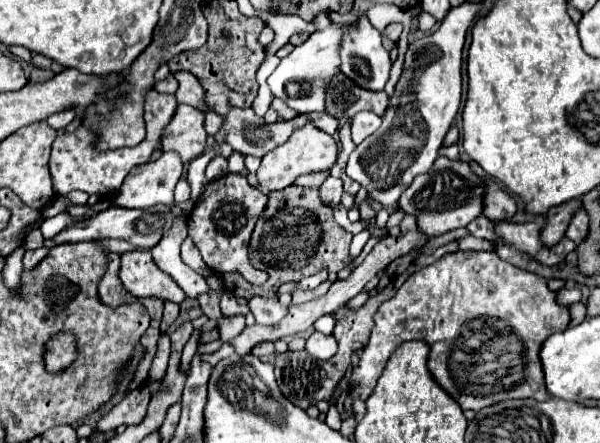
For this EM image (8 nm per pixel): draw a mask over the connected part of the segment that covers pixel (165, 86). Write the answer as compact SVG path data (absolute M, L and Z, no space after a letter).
M169 75L167 79L155 83L155 89L157 89L159 93L175 93L177 87L179 87L179 83L177 83L177 79L175 79L173 75Z

